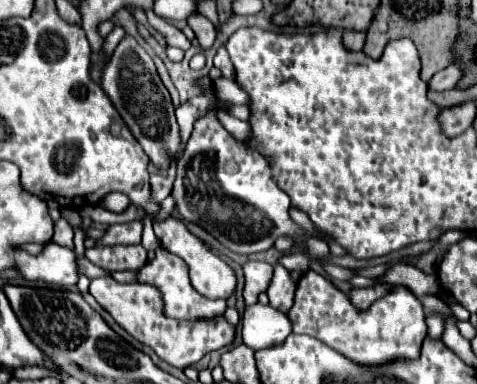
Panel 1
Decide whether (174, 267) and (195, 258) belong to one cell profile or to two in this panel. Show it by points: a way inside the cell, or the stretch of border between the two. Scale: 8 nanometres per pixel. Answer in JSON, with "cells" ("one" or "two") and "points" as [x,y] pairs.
{"cells":"two","points":[[161,246],[166,251],[177,255],[186,262],[191,284],[201,296],[208,299],[226,300]]}

